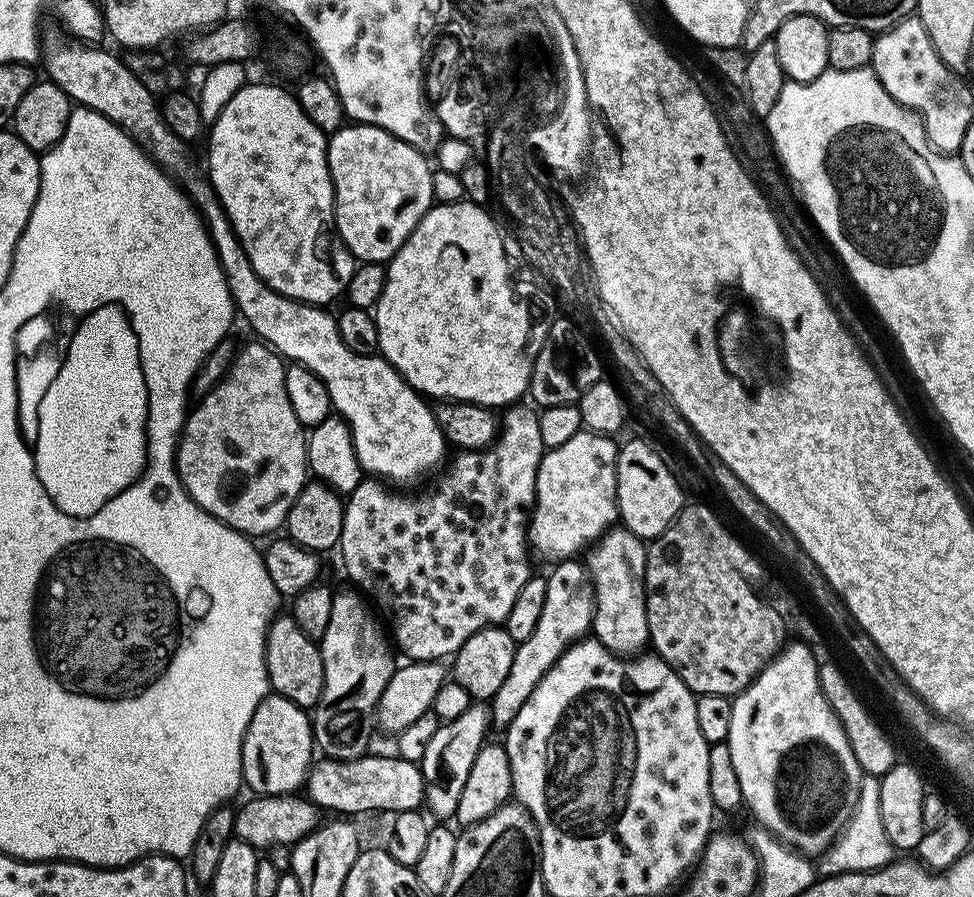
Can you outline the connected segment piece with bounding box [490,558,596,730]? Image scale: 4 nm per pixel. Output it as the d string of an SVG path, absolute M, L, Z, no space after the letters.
M576 558L561 560L553 568L556 569L547 573L546 602L542 605L542 615L538 618L538 626L534 626L534 634L530 634L530 638L517 643L514 663L510 665L510 674L506 674L506 682L498 686L498 694L494 694L490 701L490 724L493 729L507 729L508 724L518 714L518 710L526 706L526 698L534 694L534 686L542 682L550 666L558 662L560 655L570 645L585 639L591 633L592 619L596 613L596 595L592 585L592 575Z

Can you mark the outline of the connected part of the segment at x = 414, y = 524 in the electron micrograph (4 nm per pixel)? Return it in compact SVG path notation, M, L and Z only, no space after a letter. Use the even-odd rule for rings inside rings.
M509 407L503 413L500 434L496 437L496 443L482 449L481 452L457 451L456 457L453 460L451 457L443 471L435 477L437 480L432 492L426 493L425 496L403 496L400 492L388 492L389 485L376 478L366 478L354 491L347 493L338 553L340 552L341 558L344 559L344 568L348 571L349 578L357 584L355 587L378 609L379 615L386 621L387 631L390 633L395 647L397 649L400 647L408 655L405 657L409 661L440 662L445 659L443 656L455 657L457 650L466 642L466 638L478 634L478 630L483 628L503 625L505 618L510 614L510 609L514 606L514 601L518 598L518 593L522 590L522 586L526 586L528 579L534 575L534 568L528 561L528 556L530 557L528 521L536 502L538 466L542 462L546 449L542 442L542 430L538 427L537 413L531 407L528 407L529 409L520 407Z

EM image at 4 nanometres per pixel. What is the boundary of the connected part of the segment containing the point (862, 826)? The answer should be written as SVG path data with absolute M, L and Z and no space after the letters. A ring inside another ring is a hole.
M865 775L860 784L858 802L852 817L831 846L818 857L818 872L821 877L841 876L847 872L874 872L893 863L894 849L890 838L886 838L886 830L882 827L882 810L878 810L879 789L880 777Z

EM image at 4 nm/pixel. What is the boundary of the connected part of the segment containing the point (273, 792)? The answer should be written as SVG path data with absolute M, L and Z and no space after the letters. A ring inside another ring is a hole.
M269 694L258 702L254 714L248 723L248 729L242 742L240 751L240 771L245 785L248 784L251 790L258 796L291 796L299 793L305 787L308 779L308 770L314 763L314 739L313 721L309 713L303 708L299 708L290 698Z

